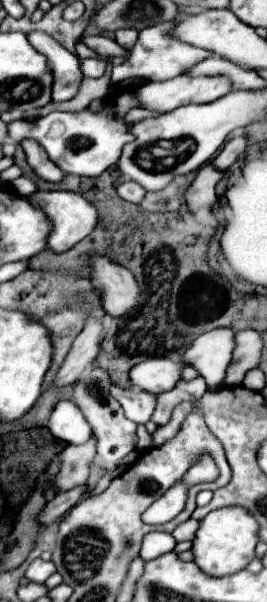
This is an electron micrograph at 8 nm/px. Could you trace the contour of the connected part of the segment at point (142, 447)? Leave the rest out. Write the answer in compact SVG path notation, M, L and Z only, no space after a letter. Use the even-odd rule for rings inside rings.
M144 425L137 426L137 450L138 451L149 451L149 449L153 448L152 436L147 432L146 427Z

